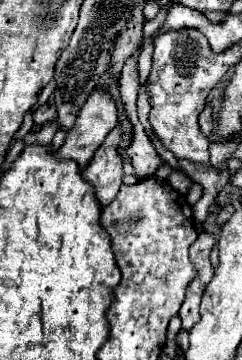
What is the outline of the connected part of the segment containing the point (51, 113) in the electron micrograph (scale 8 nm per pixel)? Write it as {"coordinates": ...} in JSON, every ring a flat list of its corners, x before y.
{"coordinates":[[44,104,44,106,40,106,40,108,32,114,32,118,34,118,34,124,42,126,42,124,46,124,48,120,54,120,54,118,56,118,56,106]]}

